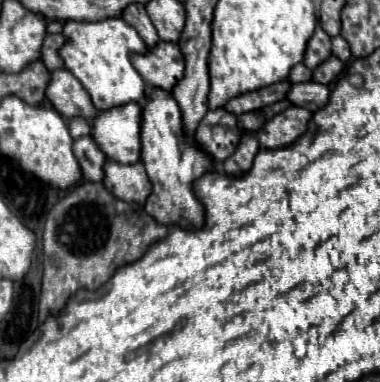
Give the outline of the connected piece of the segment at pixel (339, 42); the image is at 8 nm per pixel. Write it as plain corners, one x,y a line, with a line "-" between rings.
342,36
332,38
332,54
334,54
334,56
338,56
340,60
344,60
344,62
350,62
350,60
352,60
350,44
348,44

